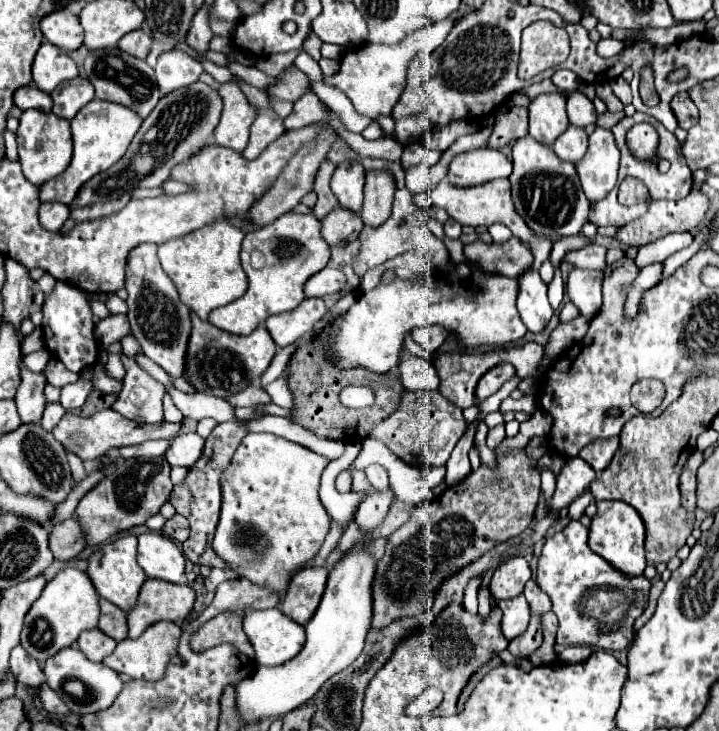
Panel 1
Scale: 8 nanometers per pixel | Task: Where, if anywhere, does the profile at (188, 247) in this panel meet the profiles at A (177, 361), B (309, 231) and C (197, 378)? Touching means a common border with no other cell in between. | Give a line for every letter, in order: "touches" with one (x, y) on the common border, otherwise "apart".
A: touches (171, 280)
B: touches (243, 271)
C: touches (198, 315)

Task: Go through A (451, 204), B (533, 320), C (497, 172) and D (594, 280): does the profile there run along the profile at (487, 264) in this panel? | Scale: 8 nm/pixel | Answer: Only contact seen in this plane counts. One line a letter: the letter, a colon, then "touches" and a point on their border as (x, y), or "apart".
A: touches (527, 247)
B: touches (522, 270)
C: apart
D: apart

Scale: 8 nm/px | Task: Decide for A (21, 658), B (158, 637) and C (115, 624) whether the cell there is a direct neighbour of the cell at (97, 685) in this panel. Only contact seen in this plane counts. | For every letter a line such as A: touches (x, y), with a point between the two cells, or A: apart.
A: touches (44, 674)
B: touches (109, 667)
C: apart

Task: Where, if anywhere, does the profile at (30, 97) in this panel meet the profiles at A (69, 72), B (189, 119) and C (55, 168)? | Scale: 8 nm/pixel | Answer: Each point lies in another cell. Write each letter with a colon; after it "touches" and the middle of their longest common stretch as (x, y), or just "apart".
A: touches (39, 88)
B: apart
C: touches (37, 109)

